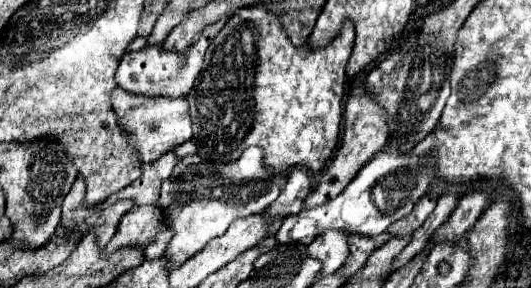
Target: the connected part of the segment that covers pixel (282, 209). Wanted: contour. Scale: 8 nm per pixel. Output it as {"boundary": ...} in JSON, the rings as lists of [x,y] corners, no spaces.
{"boundary":[[[297,167],[291,173],[293,175],[289,175],[287,185],[281,191],[281,195],[277,197],[277,201],[273,205],[269,205],[267,211],[263,213],[267,217],[267,221],[279,219],[279,217],[283,219],[287,215],[295,215],[301,211],[301,203],[311,191],[311,181],[309,181],[307,171],[303,167]]]}

